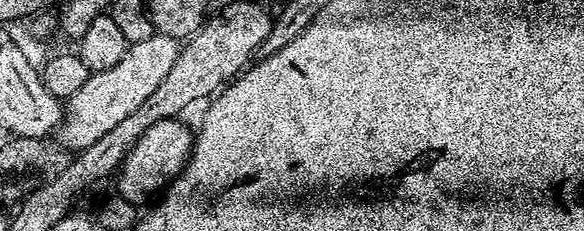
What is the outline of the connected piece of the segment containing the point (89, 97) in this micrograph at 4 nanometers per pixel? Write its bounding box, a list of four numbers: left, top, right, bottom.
[57,33,181,152]

